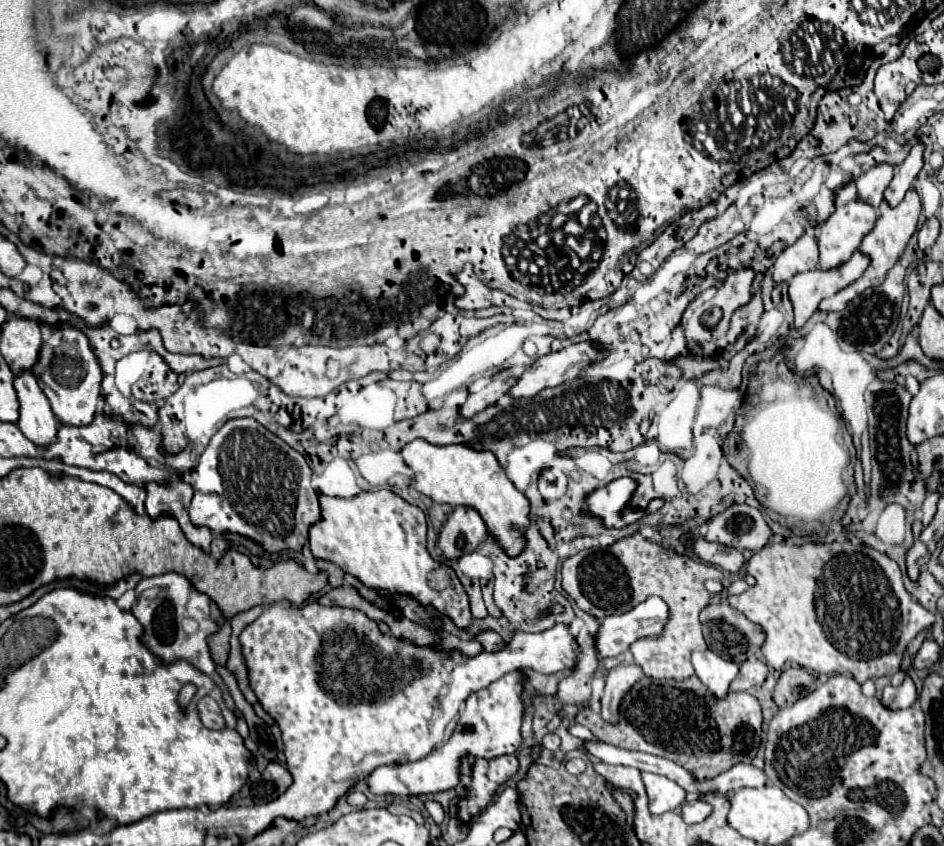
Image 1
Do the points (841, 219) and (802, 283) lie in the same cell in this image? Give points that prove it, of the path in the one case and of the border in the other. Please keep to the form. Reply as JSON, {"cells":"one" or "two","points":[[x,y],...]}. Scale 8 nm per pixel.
{"cells":"two","points":[[818,266],[825,271],[833,270],[848,262],[852,254],[859,250]]}

